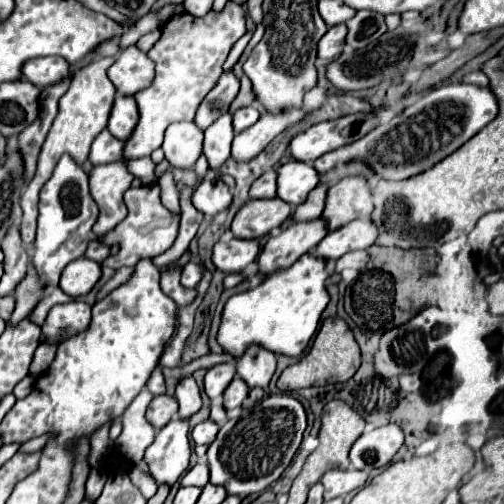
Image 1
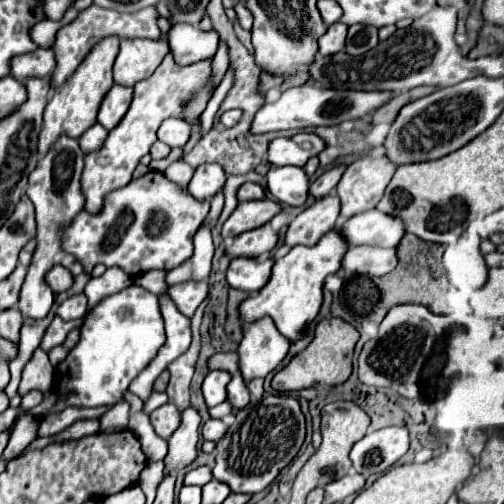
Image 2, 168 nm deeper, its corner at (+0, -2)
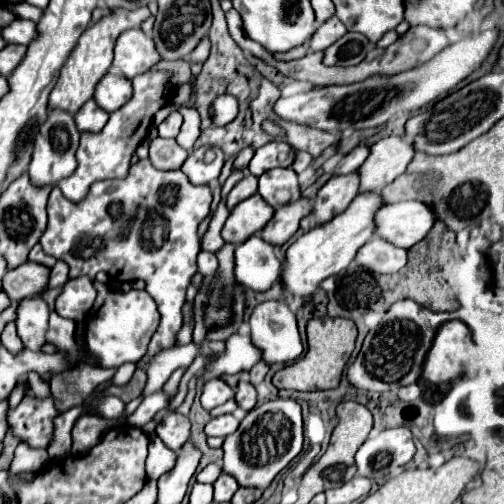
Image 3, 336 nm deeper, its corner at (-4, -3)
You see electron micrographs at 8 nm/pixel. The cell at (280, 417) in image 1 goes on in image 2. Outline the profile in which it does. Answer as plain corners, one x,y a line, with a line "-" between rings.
264,397
258,405
248,405
236,413
236,421
216,443
216,465
212,473
218,481
224,481
234,493
260,493
296,457
304,443
304,433
304,413
300,411
300,403
294,397

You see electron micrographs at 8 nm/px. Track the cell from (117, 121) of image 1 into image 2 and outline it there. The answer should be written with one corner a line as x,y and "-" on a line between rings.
112,85
108,95
104,97
100,111
98,111
98,123
104,125
108,131
120,123
120,119
126,115
130,103
132,103
132,87

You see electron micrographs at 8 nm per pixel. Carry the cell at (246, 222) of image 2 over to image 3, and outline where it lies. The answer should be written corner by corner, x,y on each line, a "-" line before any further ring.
258,194
242,200
236,208
232,208
224,228
222,228
222,238
228,244
242,244
248,236
260,232
272,218
274,210
260,200

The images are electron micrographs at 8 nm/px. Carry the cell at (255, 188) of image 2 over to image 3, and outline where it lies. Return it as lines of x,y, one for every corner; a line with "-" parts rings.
252,174
244,176
244,178
230,190
230,194
228,194
228,198
226,198
226,206
232,210
238,202
242,202
242,200
250,198
252,194
256,194
256,190
258,190
256,184
258,184
258,178
256,178
256,176
252,176

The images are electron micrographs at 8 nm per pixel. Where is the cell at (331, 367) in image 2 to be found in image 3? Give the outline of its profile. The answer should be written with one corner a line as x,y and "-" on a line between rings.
312,318
306,326
306,336
308,336
308,352
304,354
304,358
296,360
296,364
288,364
274,374
272,384
276,388
314,392
314,390
330,390
338,386
342,378
342,370
354,350
356,324
346,318

